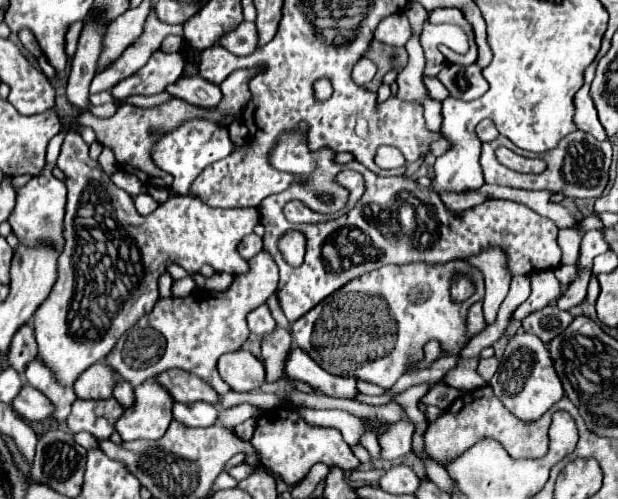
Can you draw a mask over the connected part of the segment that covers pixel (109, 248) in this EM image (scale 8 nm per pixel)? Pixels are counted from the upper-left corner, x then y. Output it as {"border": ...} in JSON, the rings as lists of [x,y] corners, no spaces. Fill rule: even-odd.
{"border":[[[72,124],[64,138],[58,168],[66,174],[66,214],[64,214],[64,238],[66,244],[58,258],[58,280],[42,306],[34,314],[34,330],[38,342],[38,356],[54,372],[54,376],[72,386],[76,378],[98,360],[104,360],[116,346],[118,338],[154,308],[158,296],[158,278],[166,272],[168,264],[180,264],[186,272],[198,272],[204,264],[216,272],[246,274],[248,262],[238,254],[238,244],[260,222],[258,208],[212,208],[194,196],[168,198],[150,216],[140,216],[134,208],[132,196],[114,186],[110,176],[88,156],[88,144],[76,132],[78,124]]]}

